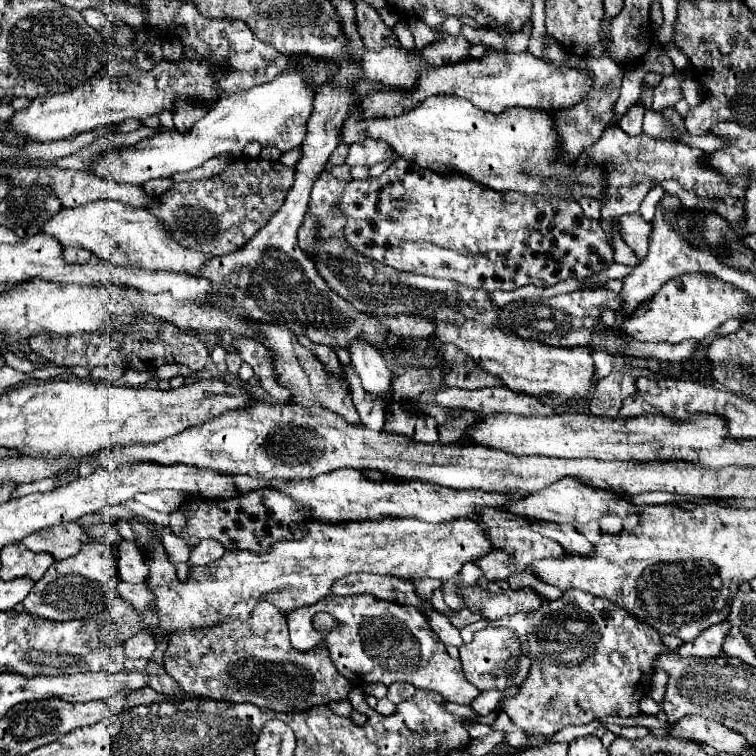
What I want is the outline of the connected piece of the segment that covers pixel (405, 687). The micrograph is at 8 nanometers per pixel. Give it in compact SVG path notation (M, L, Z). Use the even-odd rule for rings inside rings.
M392 683L390 687L388 687L388 695L386 695L386 699L390 699L392 703L402 703L402 701L406 701L406 699L410 699L412 695L414 695L414 687L412 685L408 685L408 683Z

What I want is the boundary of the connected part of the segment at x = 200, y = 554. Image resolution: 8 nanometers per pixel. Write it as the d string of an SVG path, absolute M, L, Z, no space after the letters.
M206 539L206 541L200 541L200 545L196 545L192 549L192 555L190 555L188 563L208 565L212 561L218 561L222 555L224 555L224 547L220 547L220 543L212 541L212 539Z

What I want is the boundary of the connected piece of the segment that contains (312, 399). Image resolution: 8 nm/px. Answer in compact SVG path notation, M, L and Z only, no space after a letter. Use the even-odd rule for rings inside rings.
M254 323L254 327L256 327L254 341L262 343L274 355L276 381L278 381L278 385L282 385L284 389L288 389L292 393L292 401L296 405L300 405L300 407L324 407L324 409L340 415L350 425L362 425L360 417L354 409L350 387L348 387L346 379L332 373L310 349L302 347L298 343L296 335L292 331L288 331L286 327L270 325L270 323Z

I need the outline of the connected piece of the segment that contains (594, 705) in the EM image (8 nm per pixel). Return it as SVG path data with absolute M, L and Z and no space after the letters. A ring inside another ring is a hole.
M564 591L560 599L544 603L536 615L508 615L504 623L492 625L512 629L524 651L532 655L532 671L518 695L502 697L500 701L500 709L508 713L512 723L524 727L530 737L550 737L568 725L586 725L606 715L638 715L638 701L650 691L652 661L656 655L668 651L654 627L648 627L648 623L638 621L624 609L614 609L606 599L596 599L582 591ZM604 609L610 611L610 619L602 615Z

